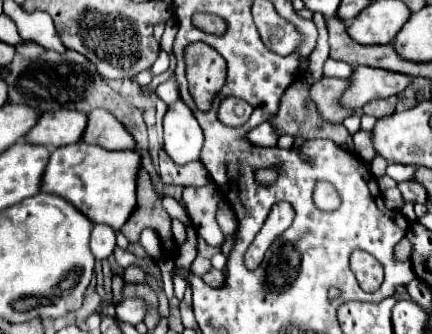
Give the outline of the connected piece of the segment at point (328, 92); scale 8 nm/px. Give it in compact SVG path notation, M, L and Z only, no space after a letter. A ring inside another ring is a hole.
M321 76L311 86L311 98L317 104L317 110L319 110L323 120L327 120L331 124L341 124L349 114L353 114L353 110L341 108L337 104L337 100L343 94L345 88L347 88L347 80L343 80L343 78L327 78L327 76Z

